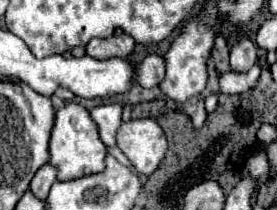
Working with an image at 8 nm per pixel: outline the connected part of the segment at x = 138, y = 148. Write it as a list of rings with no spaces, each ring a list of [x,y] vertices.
[[[133,119],[119,127],[117,147],[141,175],[151,175],[165,157],[167,139],[155,119]]]

